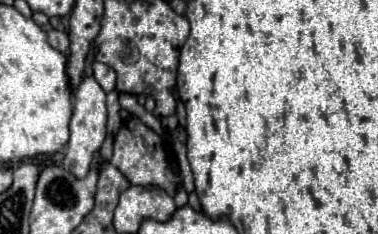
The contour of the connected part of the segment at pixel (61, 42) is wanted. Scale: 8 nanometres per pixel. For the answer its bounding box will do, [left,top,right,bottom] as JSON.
[48,30,70,54]

